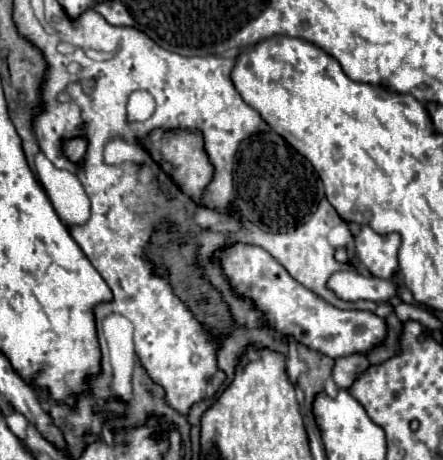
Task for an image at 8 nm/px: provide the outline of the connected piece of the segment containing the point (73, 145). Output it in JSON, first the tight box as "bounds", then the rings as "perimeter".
{"bounds":[63,135,87,165],"perimeter":[[[77,135],[77,137],[71,137],[71,139],[63,141],[63,155],[71,163],[77,163],[77,165],[83,163],[85,151],[87,151],[87,139],[85,139],[85,135]]]}

